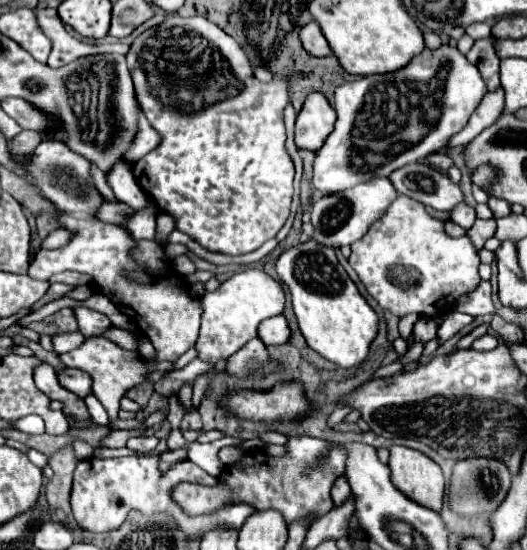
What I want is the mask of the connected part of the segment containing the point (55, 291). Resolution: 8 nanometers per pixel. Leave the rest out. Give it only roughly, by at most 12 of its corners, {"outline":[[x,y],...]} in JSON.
{"outline":[[61,283],[52,284],[32,312],[49,302],[62,298],[76,287]]}

